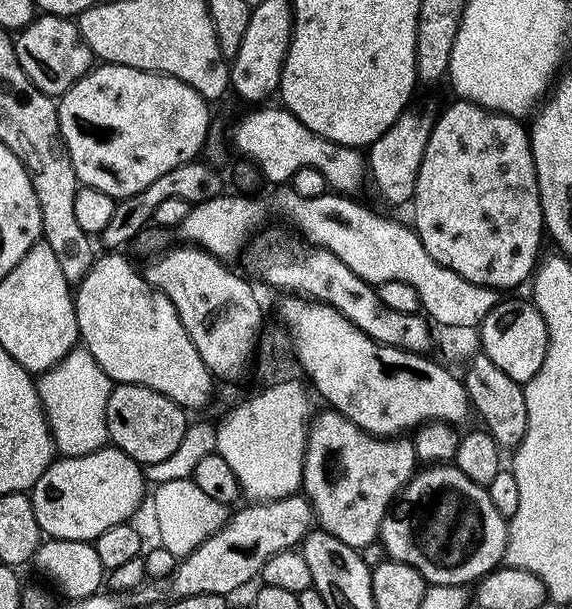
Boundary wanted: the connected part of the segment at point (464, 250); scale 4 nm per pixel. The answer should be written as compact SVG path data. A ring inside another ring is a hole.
M454 99L454 102L445 110L444 108L438 114L438 120L434 122L432 127L432 135L428 139L428 147L424 151L424 159L420 163L420 171L418 172L418 178L416 179L416 187L414 188L414 196L412 198L412 206L414 205L414 221L412 220L412 228L415 233L418 234L420 243L424 243L424 251L428 251L428 255L432 255L432 259L436 259L436 263L440 263L444 267L448 267L452 271L456 271L456 275L460 275L464 279L468 279L472 283L477 285L483 285L489 289L495 291L503 291L502 289L514 289L517 285L522 285L531 280L532 274L539 264L540 252L538 248L541 247L542 241L544 245L544 230L542 228L542 212L540 211L540 191L536 187L536 167L534 166L534 160L532 159L532 151L530 150L530 135L527 126L523 124L517 117L509 117L507 113L495 113L492 109L485 109L483 105L477 105L471 101L463 101L461 99Z

